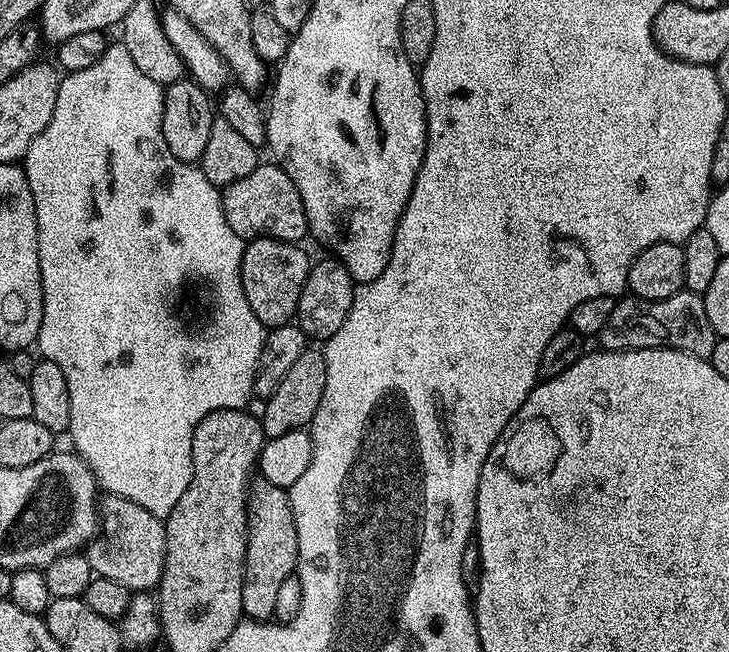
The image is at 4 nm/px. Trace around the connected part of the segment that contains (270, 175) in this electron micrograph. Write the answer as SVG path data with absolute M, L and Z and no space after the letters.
M275 162L257 163L246 178L238 178L238 182L223 189L224 213L226 222L246 242L258 236L269 236L287 244L300 244L303 236L309 235L306 210L302 206L302 198L298 194L298 186L290 182L290 178Z

